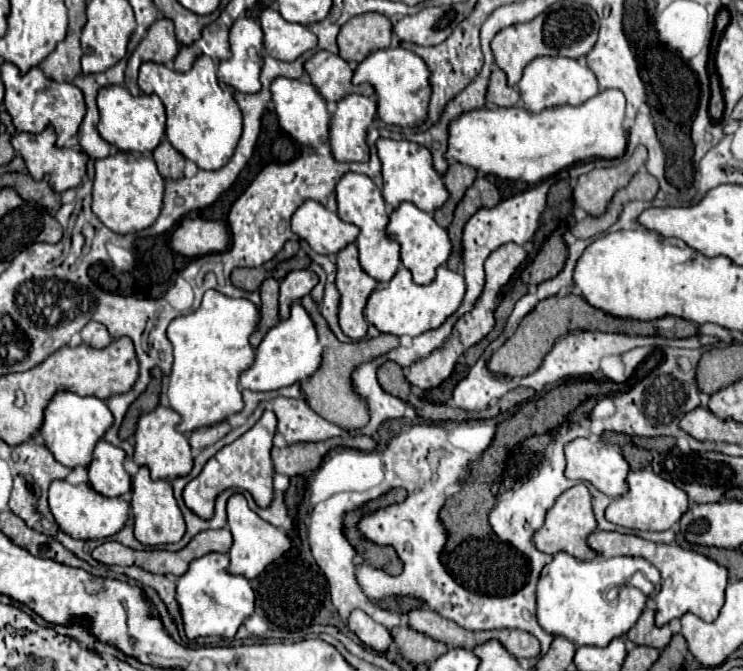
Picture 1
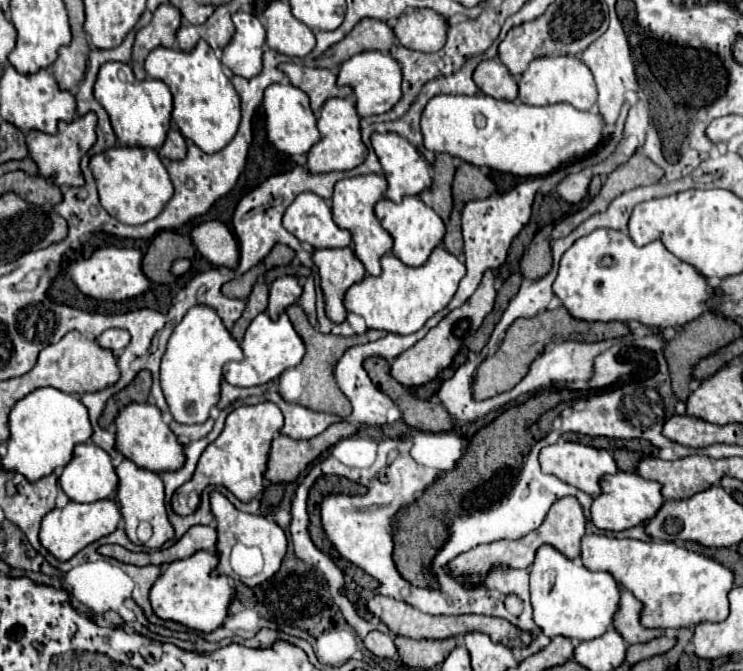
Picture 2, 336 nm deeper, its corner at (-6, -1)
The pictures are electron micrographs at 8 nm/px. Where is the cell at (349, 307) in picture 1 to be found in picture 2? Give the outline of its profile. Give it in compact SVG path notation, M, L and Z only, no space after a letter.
M351 247L317 249L313 251L313 261L319 267L327 317L333 323L343 323L347 319L347 309L343 303L345 293L351 285L365 279L365 267L355 257Z

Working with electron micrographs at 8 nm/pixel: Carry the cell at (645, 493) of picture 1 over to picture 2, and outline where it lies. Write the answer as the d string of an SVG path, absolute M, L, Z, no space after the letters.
M619 471L611 477L603 477L601 487L603 487L603 493L595 497L591 505L591 519L603 531L625 531L625 529L643 525L651 521L661 509L661 505L665 503L661 495L661 485L657 481L643 479L639 473Z

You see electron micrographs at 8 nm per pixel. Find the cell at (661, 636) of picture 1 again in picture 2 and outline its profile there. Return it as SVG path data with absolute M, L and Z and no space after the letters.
M621 591L621 607L619 613L615 615L615 629L621 633L621 637L633 645L633 643L647 643L655 637L661 637L665 631L663 629L647 629L641 625L641 611L643 603L631 593L631 591Z

